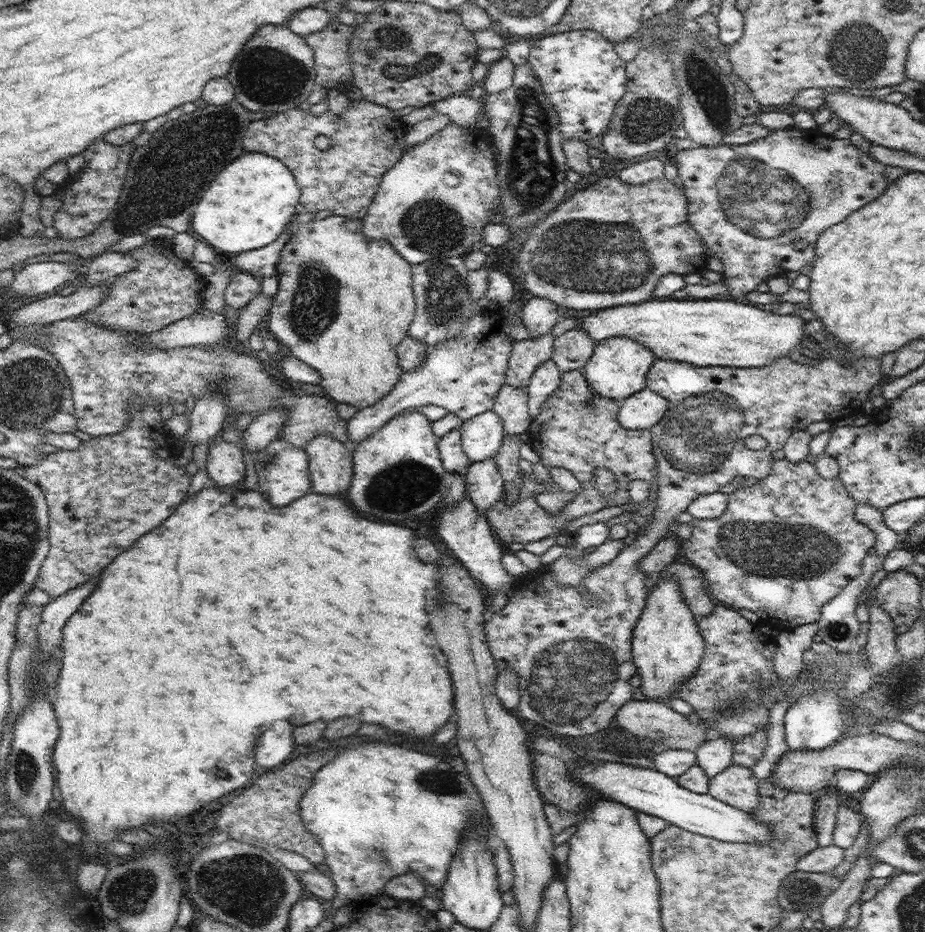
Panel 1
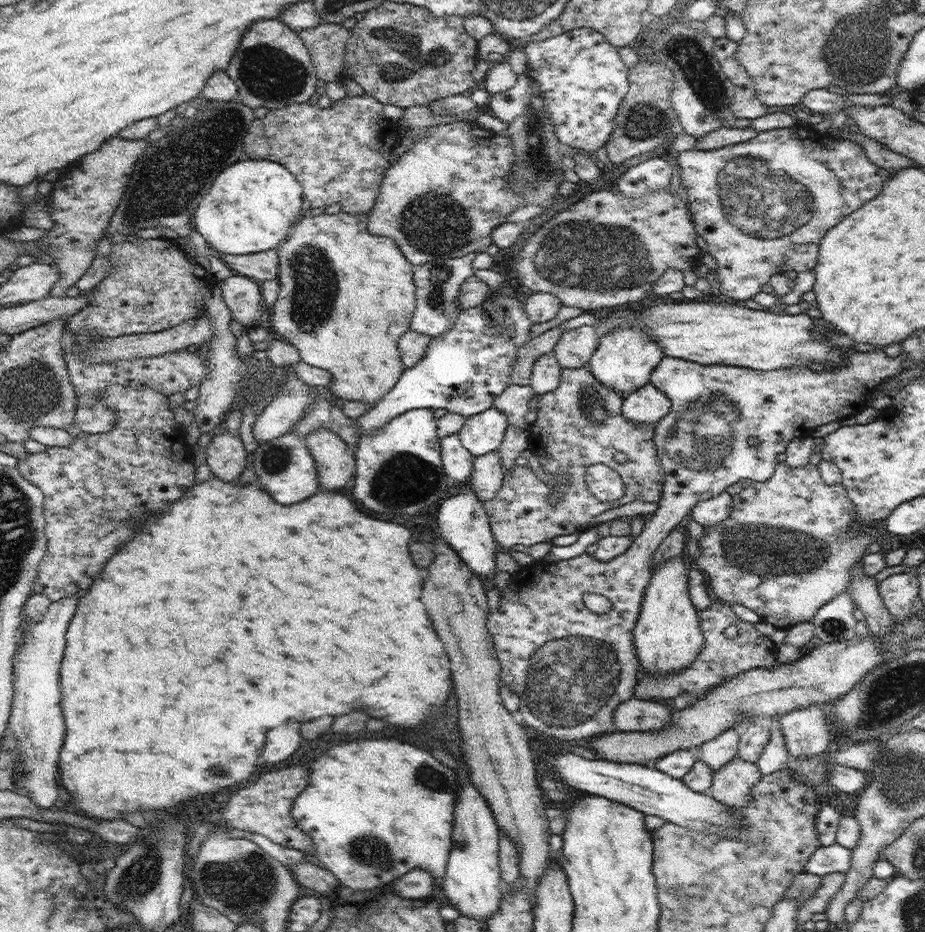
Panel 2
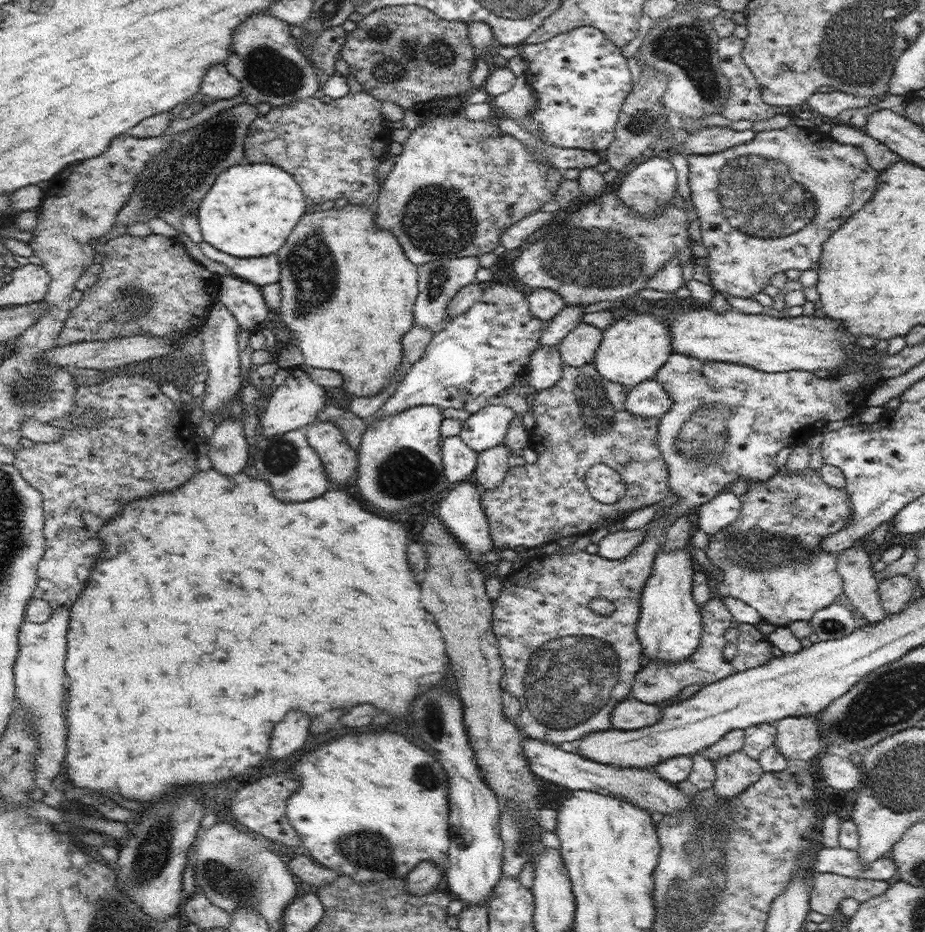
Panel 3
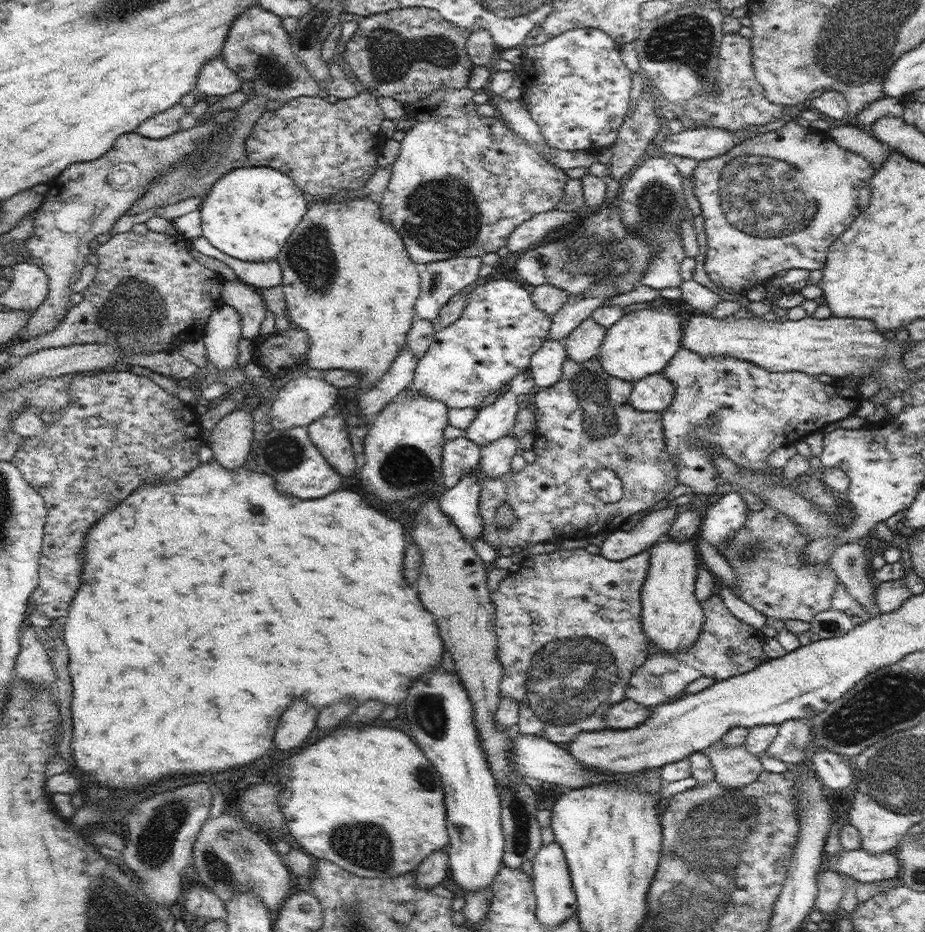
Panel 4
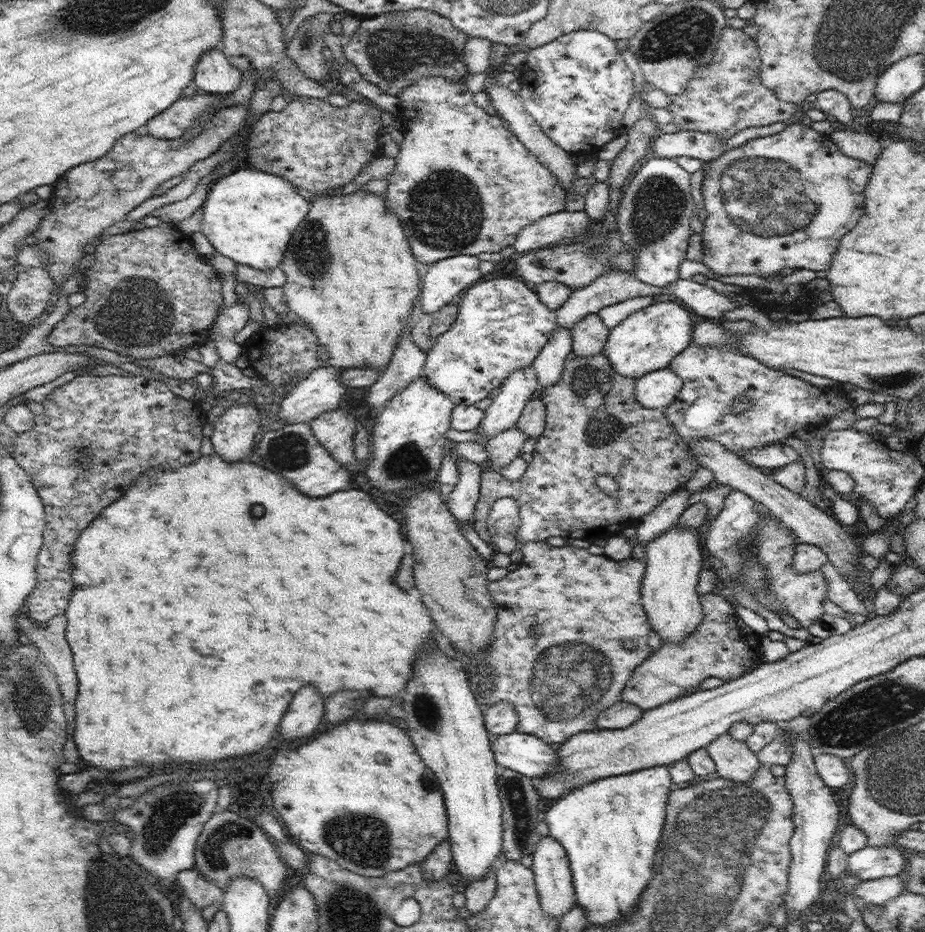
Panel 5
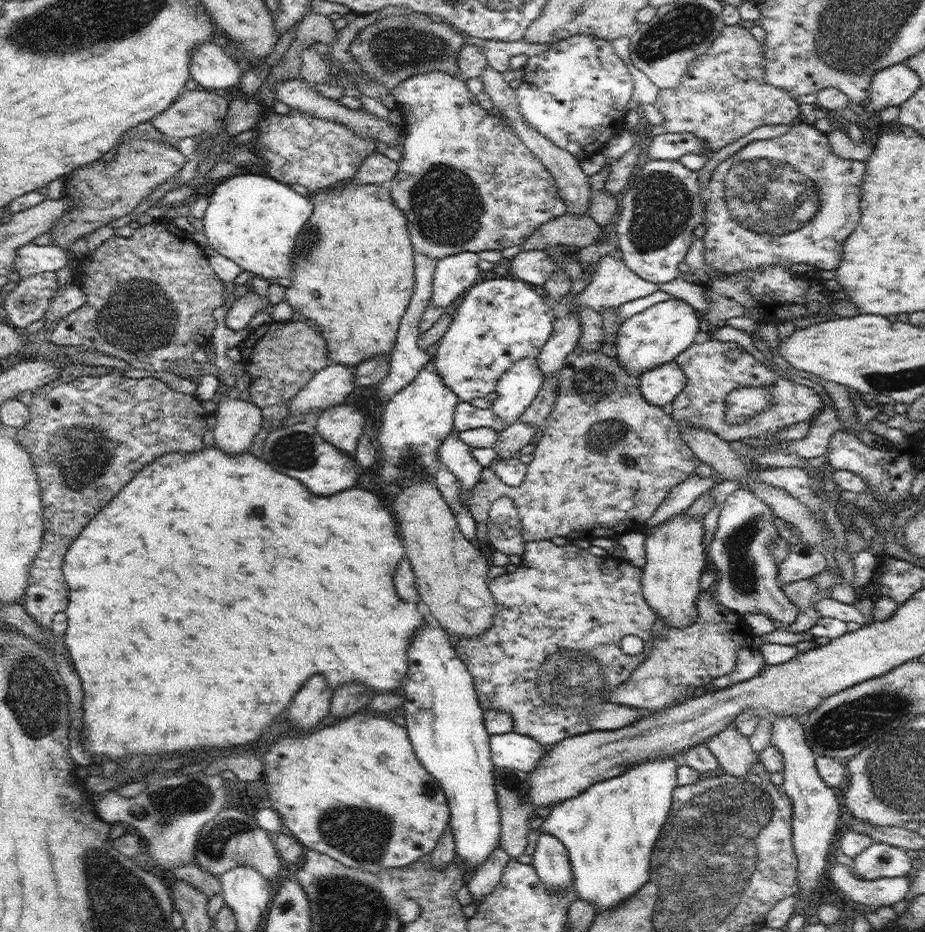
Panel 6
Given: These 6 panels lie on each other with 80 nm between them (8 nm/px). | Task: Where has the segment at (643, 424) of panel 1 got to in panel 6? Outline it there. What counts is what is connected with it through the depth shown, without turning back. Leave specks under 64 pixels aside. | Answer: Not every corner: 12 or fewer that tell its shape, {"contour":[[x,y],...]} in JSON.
{"contour":[[676,361],[639,377],[642,396],[669,408],[688,380]]}

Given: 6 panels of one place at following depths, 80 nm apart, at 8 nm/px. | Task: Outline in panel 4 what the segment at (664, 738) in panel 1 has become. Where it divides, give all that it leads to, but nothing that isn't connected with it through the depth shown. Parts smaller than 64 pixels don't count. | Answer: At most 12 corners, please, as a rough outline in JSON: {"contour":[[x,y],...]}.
{"contour":[[625,698],[606,712],[607,729],[636,728],[653,708]]}

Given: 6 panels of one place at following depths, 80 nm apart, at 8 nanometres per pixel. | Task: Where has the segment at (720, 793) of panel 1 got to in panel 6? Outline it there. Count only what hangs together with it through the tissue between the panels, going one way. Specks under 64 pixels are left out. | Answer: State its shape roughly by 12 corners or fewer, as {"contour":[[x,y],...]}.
{"contour":[[734,723],[704,744],[721,774],[744,776],[758,762]]}

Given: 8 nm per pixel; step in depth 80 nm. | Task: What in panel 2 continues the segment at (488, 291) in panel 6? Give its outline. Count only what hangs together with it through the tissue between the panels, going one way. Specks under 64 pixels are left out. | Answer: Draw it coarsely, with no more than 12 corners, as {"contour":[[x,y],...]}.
{"contour":[[489,294],[357,418],[413,408],[466,419],[511,385],[533,322]]}

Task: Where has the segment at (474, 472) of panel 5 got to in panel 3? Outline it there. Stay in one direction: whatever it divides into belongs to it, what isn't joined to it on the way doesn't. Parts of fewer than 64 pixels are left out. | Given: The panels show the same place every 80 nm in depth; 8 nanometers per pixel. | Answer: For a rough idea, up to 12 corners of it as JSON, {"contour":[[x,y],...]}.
{"contour":[[474,480],[454,484],[439,519],[475,563],[493,546]]}

